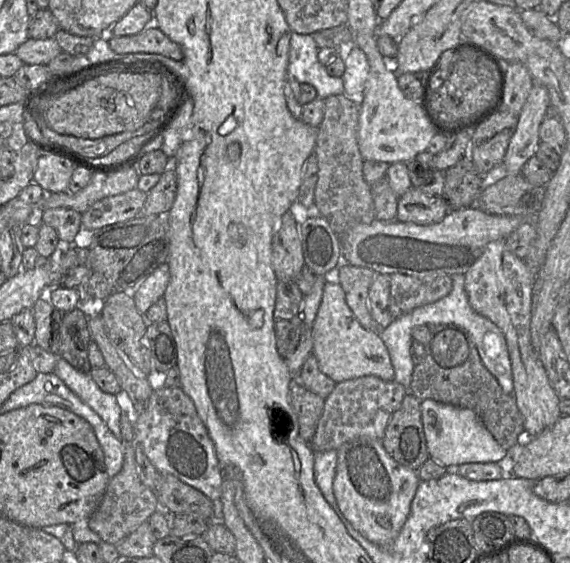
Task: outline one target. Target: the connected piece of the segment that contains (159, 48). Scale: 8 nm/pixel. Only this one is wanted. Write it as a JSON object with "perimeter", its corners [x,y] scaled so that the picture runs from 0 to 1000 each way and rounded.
{"perimeter":[[[265,43],[249,57],[226,64],[188,64],[191,83],[205,96],[265,94],[302,107],[319,108],[321,92],[274,44]]]}

